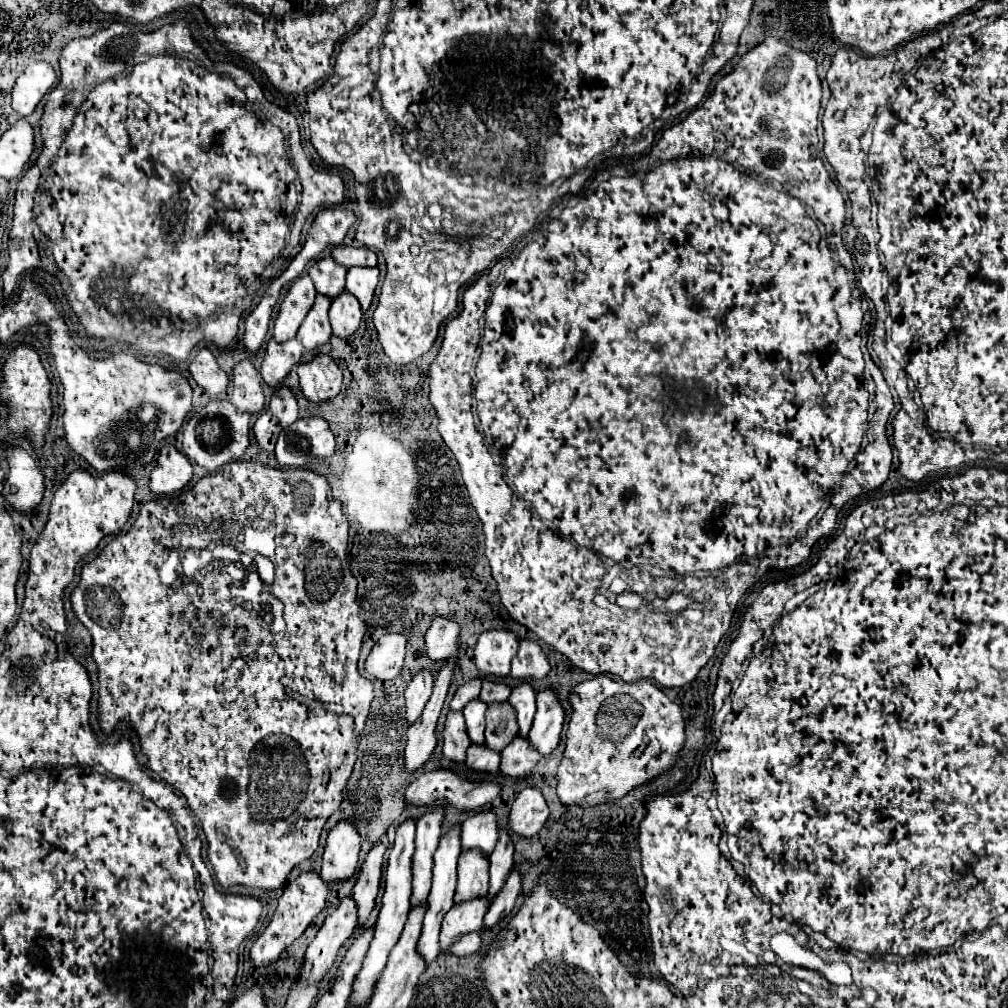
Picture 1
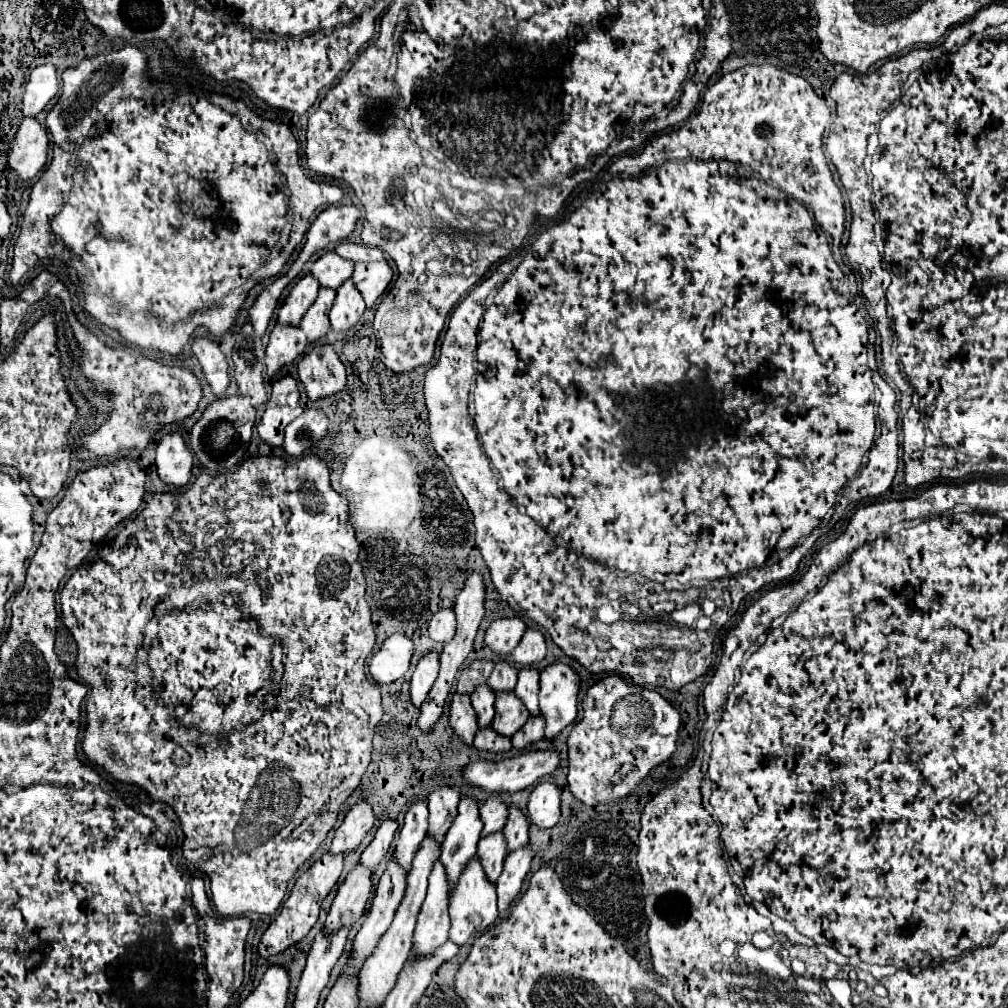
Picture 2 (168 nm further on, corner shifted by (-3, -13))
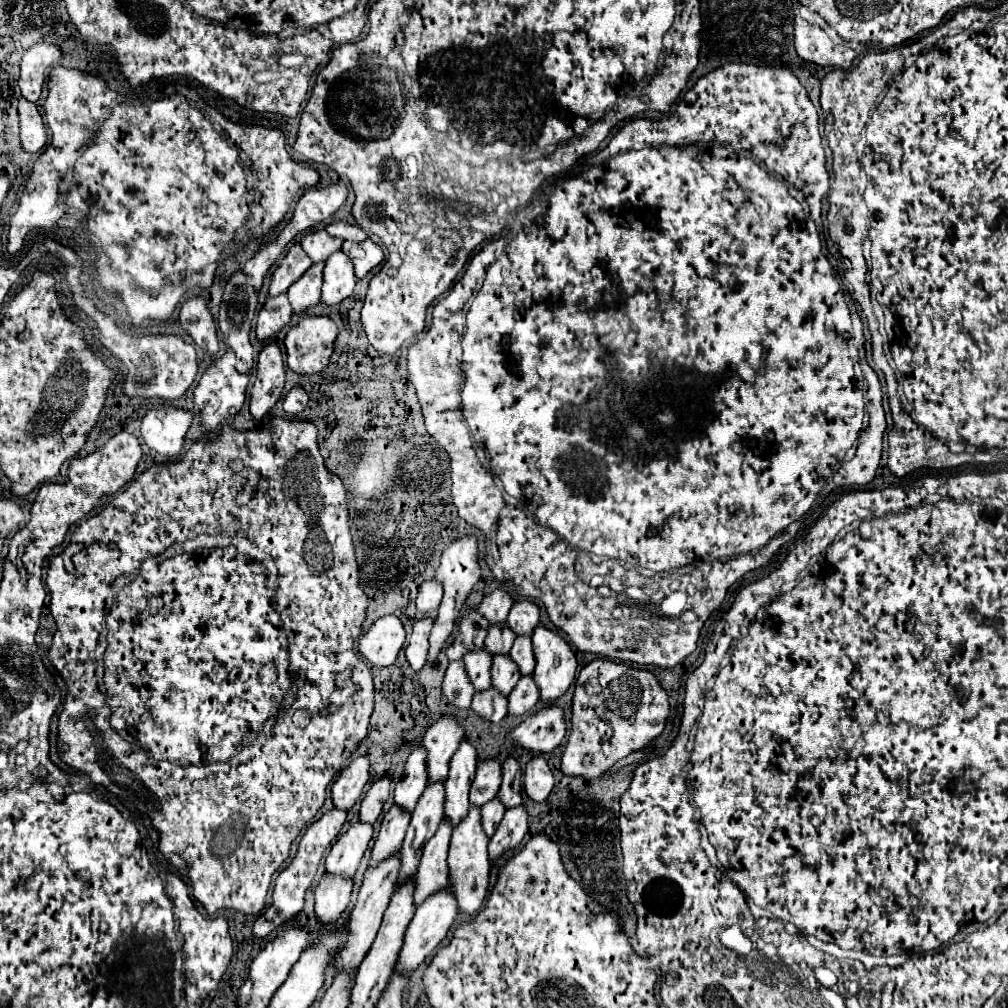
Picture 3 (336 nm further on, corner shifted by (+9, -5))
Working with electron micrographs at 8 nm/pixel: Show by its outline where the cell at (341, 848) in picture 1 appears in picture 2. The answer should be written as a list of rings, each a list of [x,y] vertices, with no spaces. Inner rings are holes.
[[[362,799],[360,803],[352,805],[344,817],[344,823],[334,833],[330,851],[336,851],[336,853],[344,851],[344,855],[356,851],[364,841],[364,837],[368,835],[368,831],[374,827],[374,821],[376,821],[376,815],[368,799]]]

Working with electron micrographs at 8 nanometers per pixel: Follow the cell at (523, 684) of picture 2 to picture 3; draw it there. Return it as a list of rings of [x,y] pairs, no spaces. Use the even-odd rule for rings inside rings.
[[[516,637],[512,649],[510,649],[510,659],[520,667],[520,675],[532,675],[534,671],[534,655],[532,655],[532,643],[530,637]]]

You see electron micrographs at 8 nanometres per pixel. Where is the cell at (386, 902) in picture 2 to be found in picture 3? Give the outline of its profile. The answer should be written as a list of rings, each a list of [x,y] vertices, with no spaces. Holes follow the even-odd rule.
[[[396,805],[384,815],[378,839],[374,841],[374,847],[372,847],[372,855],[370,855],[370,863],[368,863],[370,869],[400,851],[400,843],[404,841],[408,823],[410,823],[410,815]]]

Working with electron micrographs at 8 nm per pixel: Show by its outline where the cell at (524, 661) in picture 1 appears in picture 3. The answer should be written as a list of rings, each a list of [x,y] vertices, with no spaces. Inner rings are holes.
[[[520,601],[514,603],[510,615],[508,615],[508,627],[520,637],[520,635],[532,635],[540,621],[540,609],[532,601]]]

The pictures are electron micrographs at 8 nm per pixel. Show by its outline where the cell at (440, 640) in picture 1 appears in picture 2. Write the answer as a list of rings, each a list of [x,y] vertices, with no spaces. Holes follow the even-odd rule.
[[[442,607],[442,609],[438,609],[438,611],[432,615],[430,623],[428,623],[428,633],[430,633],[430,637],[432,637],[436,643],[444,645],[448,639],[452,639],[454,631],[456,631],[456,615],[454,615],[452,607]]]

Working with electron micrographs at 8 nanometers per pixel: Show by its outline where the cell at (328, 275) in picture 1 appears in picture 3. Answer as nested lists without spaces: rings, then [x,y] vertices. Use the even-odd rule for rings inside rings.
[[[320,229],[320,231],[314,231],[314,233],[306,233],[300,239],[300,245],[308,253],[312,263],[324,263],[332,253],[340,251],[342,239],[336,239],[336,237],[332,237],[326,231]]]

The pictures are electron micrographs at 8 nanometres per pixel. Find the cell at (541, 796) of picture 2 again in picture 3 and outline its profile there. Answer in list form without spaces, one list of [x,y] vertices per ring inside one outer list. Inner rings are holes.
[[[544,757],[530,759],[524,771],[524,793],[534,803],[542,803],[548,799],[552,787],[554,787],[554,777],[546,759]]]

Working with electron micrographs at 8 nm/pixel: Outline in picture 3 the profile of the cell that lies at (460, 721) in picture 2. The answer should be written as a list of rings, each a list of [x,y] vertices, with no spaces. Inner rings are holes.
[[[454,661],[448,665],[444,681],[442,681],[442,693],[448,699],[450,705],[458,707],[458,709],[468,709],[472,695],[474,695],[474,687],[468,681],[468,675],[464,671],[464,663],[462,661]]]

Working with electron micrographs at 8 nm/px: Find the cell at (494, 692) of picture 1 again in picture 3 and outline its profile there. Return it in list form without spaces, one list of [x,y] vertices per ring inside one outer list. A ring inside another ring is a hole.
[[[494,625],[488,629],[488,635],[486,635],[486,641],[484,641],[484,649],[490,653],[490,655],[506,655],[514,643],[516,635],[512,631],[508,631],[508,625]]]

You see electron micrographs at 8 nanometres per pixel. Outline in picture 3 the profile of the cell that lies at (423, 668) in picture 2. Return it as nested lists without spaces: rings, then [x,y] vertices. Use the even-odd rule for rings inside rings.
[[[420,617],[412,627],[412,633],[408,637],[408,647],[406,647],[406,659],[412,671],[420,671],[426,663],[430,629],[432,629],[432,617]]]

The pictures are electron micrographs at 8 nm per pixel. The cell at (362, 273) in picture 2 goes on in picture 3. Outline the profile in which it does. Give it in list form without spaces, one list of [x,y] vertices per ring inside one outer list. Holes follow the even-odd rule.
[[[370,239],[362,241],[362,243],[352,243],[352,241],[346,241],[342,251],[352,259],[354,263],[354,273],[356,273],[356,279],[364,279],[374,267],[378,267],[384,259],[384,253],[382,249],[372,243]]]

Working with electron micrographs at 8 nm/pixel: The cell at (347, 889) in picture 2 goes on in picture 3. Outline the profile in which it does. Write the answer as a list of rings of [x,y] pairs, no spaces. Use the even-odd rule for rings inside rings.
[[[362,821],[352,823],[352,827],[332,845],[326,857],[326,873],[352,879],[370,839],[372,839],[372,825]]]

